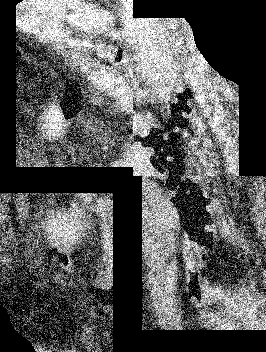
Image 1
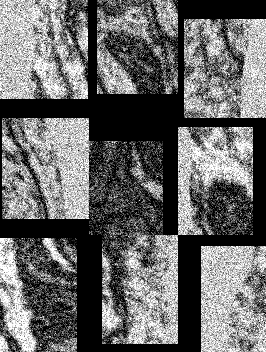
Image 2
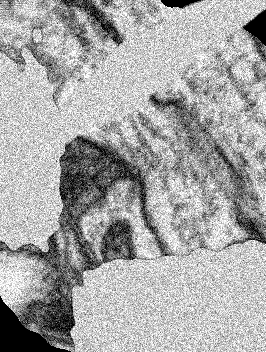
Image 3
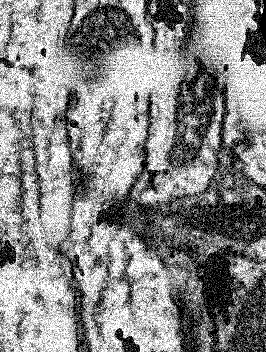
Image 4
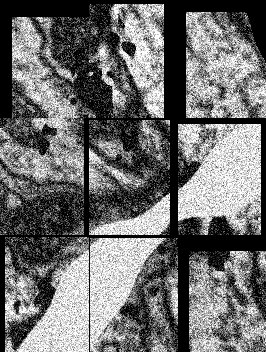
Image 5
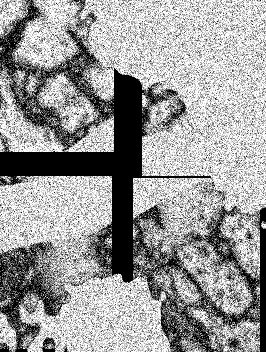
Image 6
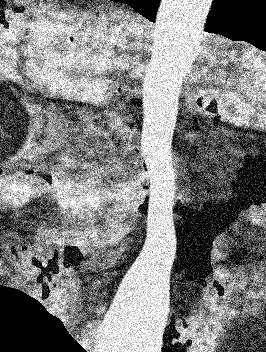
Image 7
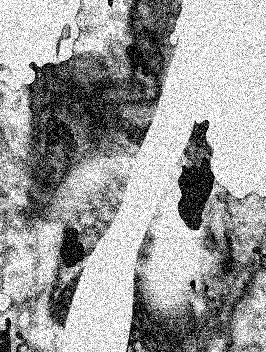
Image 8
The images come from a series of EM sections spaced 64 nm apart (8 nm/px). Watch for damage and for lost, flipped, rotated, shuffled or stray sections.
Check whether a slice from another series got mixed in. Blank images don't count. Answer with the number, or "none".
6

